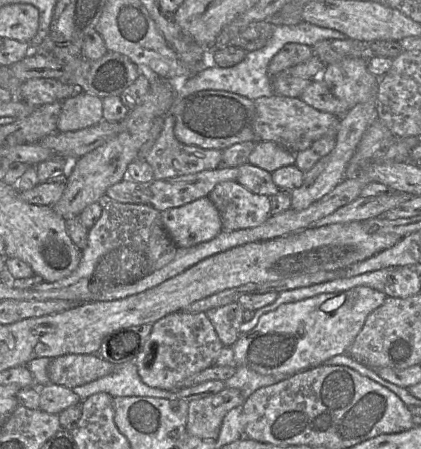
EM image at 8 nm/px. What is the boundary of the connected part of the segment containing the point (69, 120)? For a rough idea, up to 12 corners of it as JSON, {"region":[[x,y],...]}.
{"region":[[80,91],[62,102],[57,129],[102,120],[102,99]]}

